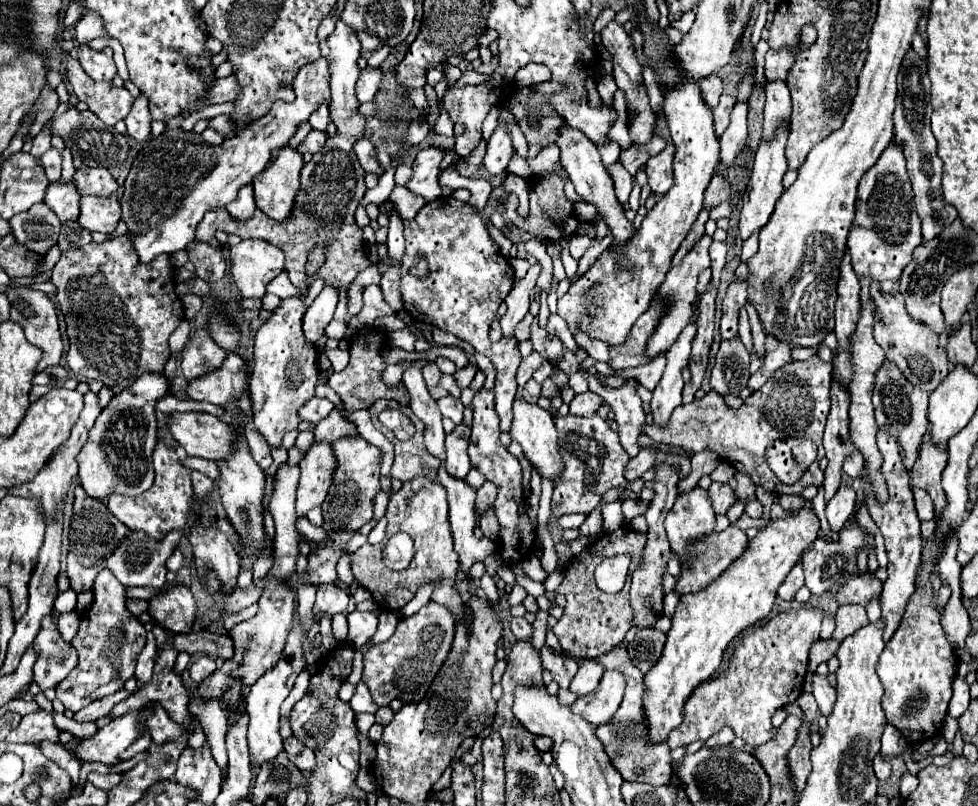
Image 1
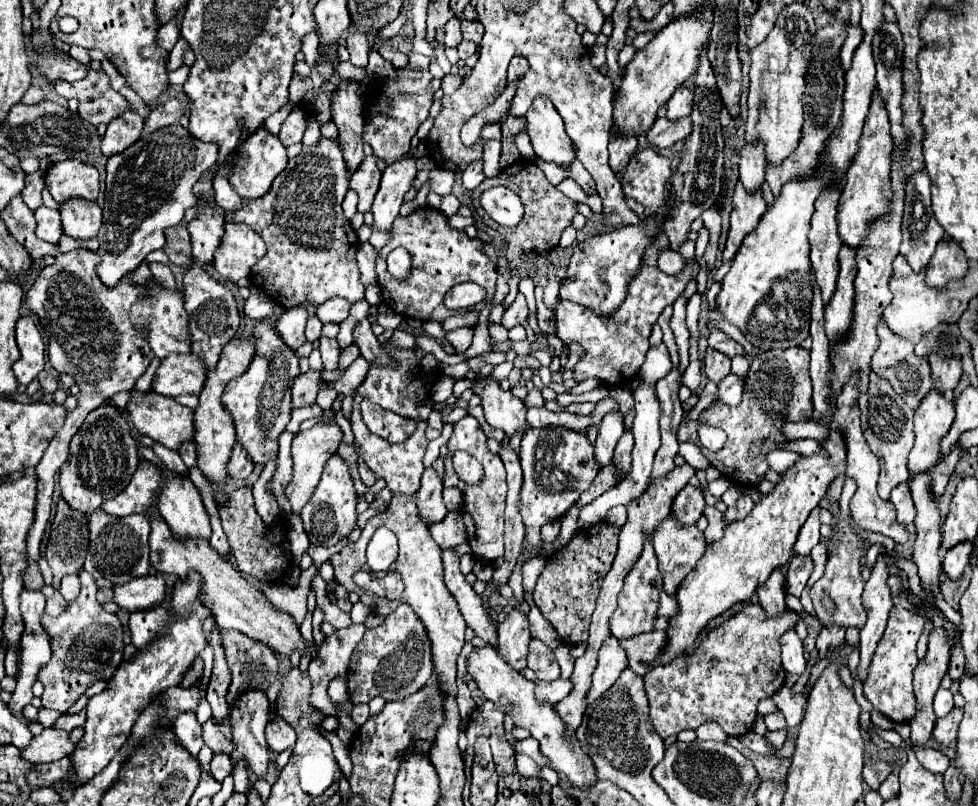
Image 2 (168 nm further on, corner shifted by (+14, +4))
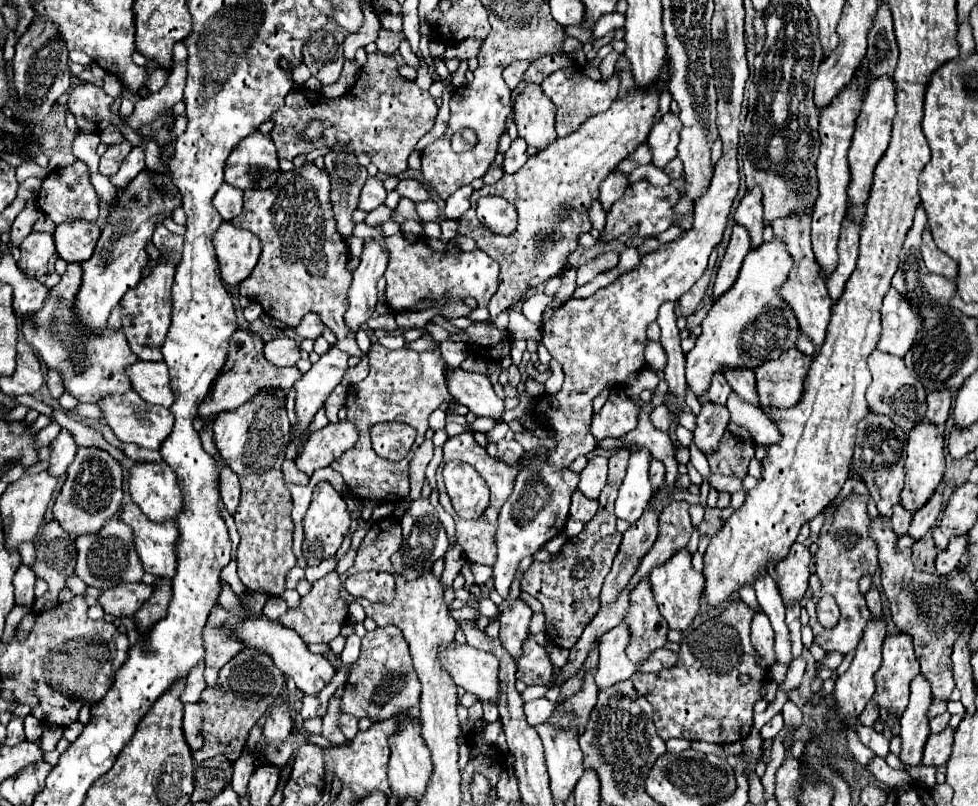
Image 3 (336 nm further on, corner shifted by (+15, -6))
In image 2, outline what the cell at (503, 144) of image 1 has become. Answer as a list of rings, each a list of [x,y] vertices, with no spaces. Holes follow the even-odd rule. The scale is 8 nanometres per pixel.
[[[476,161],[474,165],[468,165],[462,173],[462,187],[464,189],[476,189],[480,183],[484,181],[484,173],[482,173],[482,161]]]

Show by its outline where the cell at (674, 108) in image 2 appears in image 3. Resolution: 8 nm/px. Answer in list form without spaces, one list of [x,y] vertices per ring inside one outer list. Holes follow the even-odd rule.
[[[667,111],[653,125],[647,143],[653,151],[653,165],[655,167],[663,169],[671,159],[677,157],[679,131],[681,131],[681,121],[677,119],[677,113],[673,113],[673,111]]]

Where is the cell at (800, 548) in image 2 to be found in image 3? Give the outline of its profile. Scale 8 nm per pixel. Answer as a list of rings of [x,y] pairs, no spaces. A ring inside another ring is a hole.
[[[795,543],[789,549],[789,555],[775,567],[779,575],[779,591],[783,597],[783,603],[797,603],[805,595],[809,587],[809,563],[811,563],[811,551],[809,547]]]

